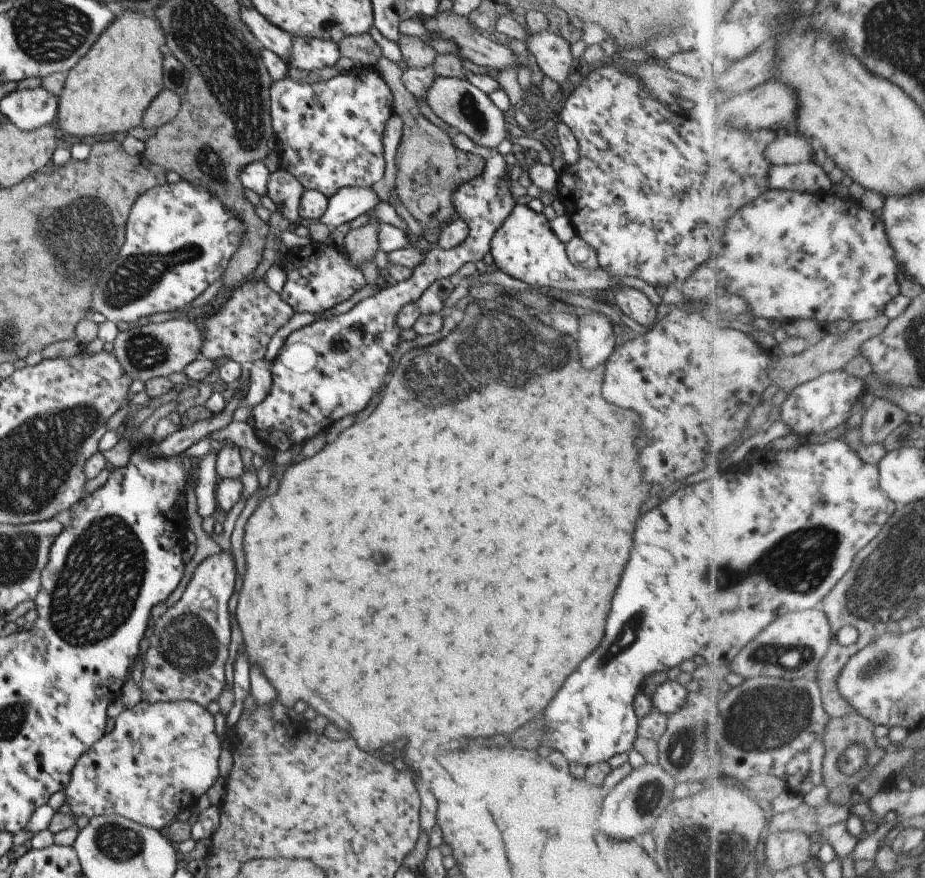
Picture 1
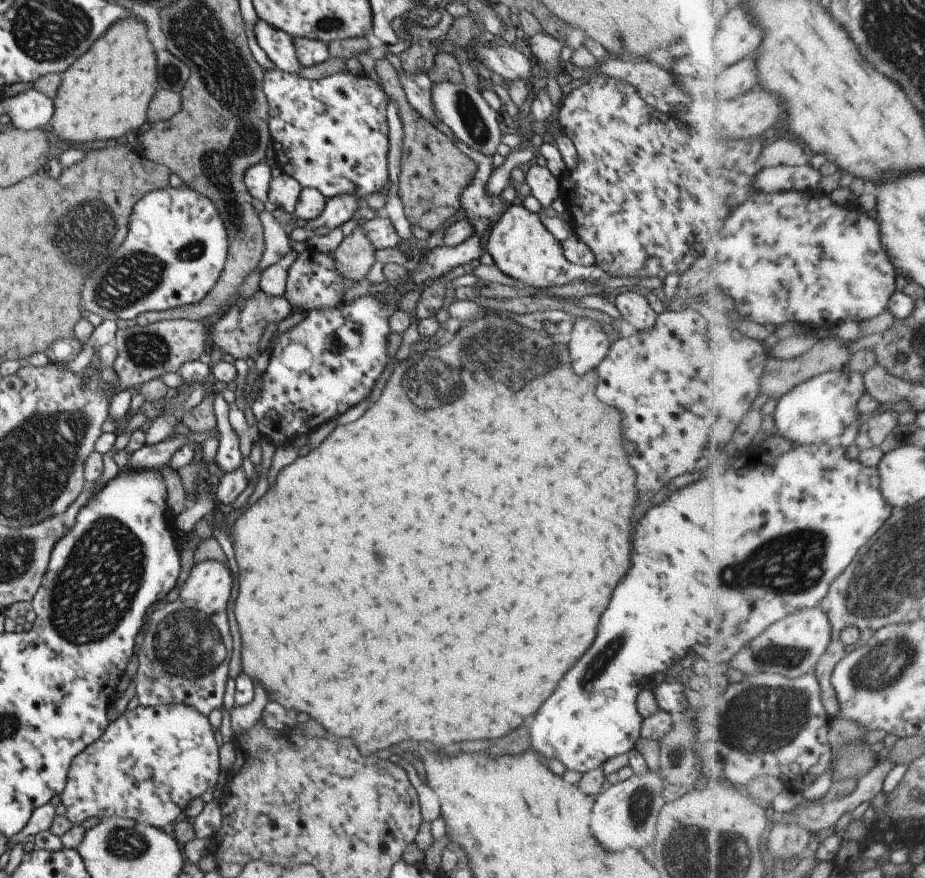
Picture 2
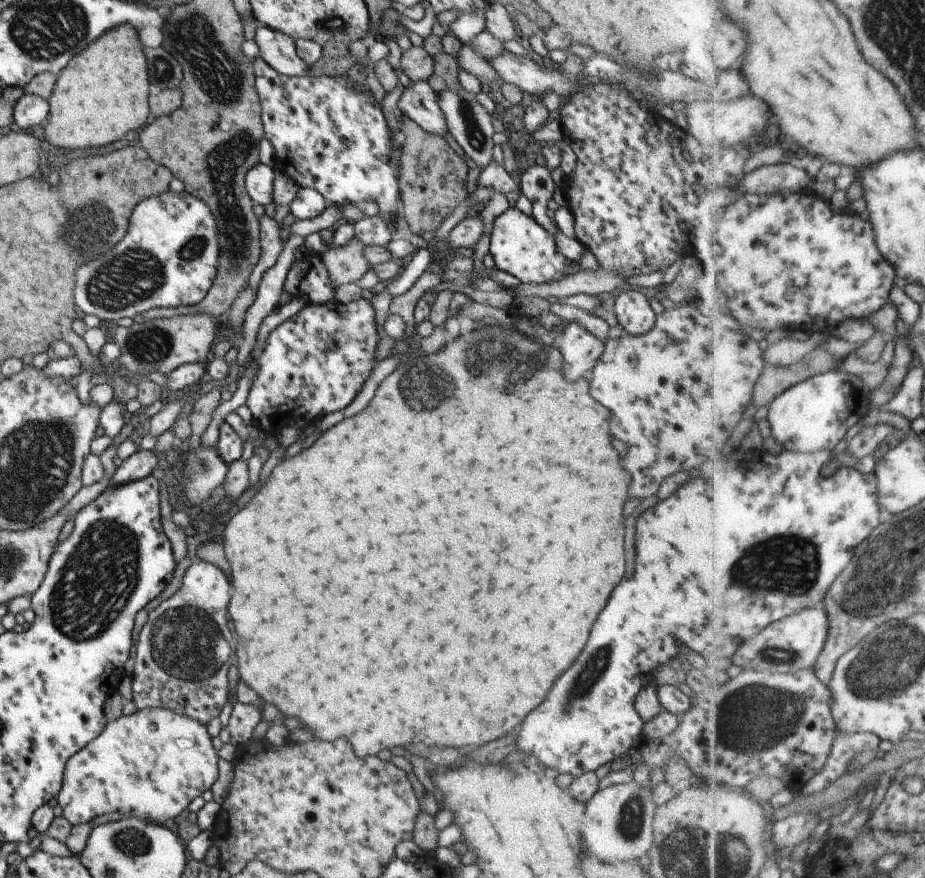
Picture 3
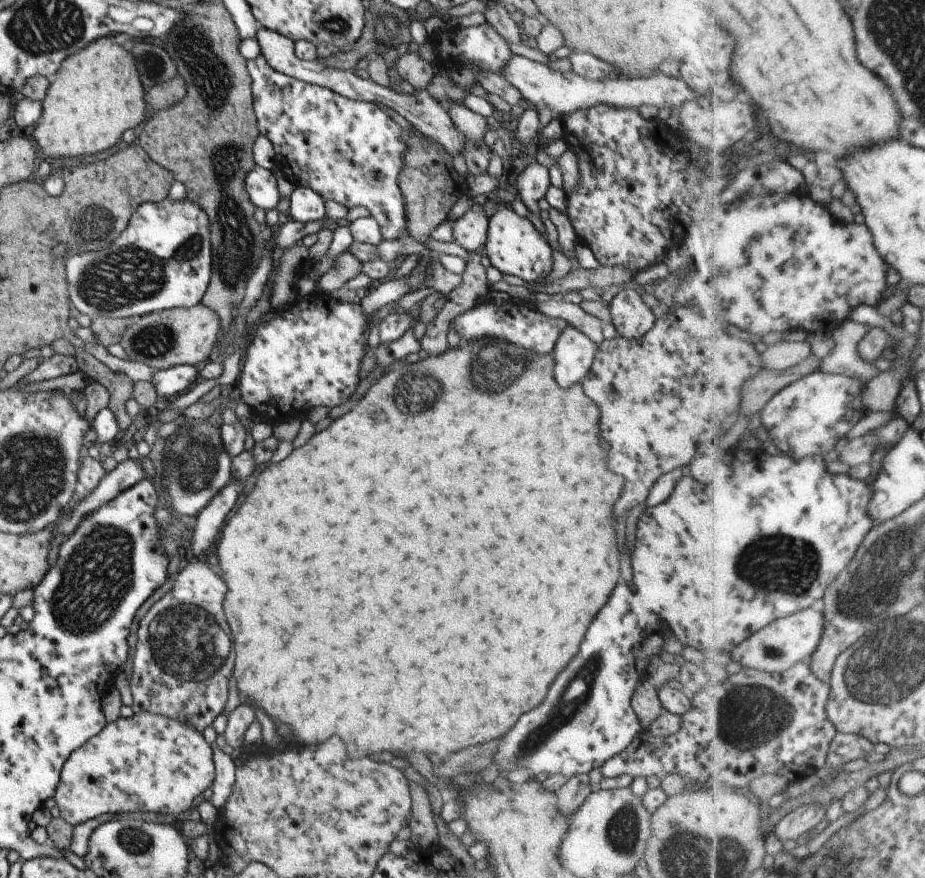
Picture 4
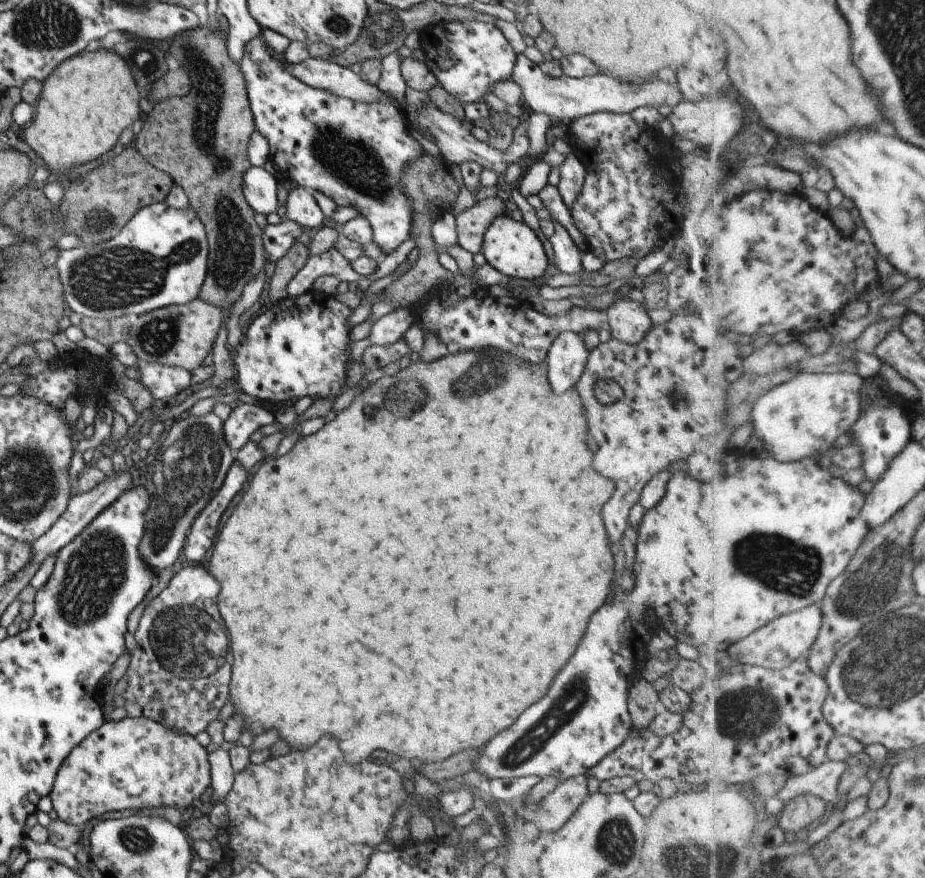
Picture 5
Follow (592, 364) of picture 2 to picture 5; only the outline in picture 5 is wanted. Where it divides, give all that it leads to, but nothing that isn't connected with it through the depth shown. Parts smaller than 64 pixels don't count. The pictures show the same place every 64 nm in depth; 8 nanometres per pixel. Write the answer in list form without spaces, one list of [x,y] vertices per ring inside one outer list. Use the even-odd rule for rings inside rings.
[[[573,332],[559,333],[549,345],[544,358],[547,382],[553,394],[561,394],[579,380],[587,362],[589,350],[582,336]]]

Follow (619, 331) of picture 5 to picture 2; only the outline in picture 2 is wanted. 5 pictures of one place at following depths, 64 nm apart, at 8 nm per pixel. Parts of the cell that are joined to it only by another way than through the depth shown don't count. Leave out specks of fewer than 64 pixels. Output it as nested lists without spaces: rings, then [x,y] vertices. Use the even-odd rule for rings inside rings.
[[[627,290],[612,296],[610,302],[617,308],[619,316],[635,330],[649,330],[654,325],[657,314],[649,308],[649,302],[643,295]]]

